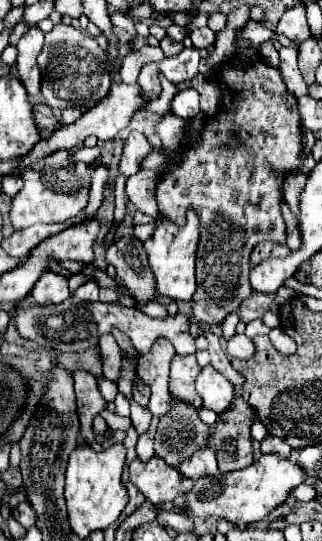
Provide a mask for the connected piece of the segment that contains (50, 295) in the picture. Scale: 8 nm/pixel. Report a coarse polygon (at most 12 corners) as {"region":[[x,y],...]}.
{"region":[[42,273],[32,289],[38,305],[62,303],[70,297],[68,279]]}

